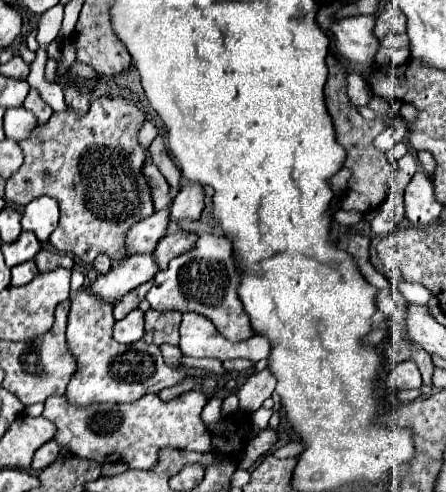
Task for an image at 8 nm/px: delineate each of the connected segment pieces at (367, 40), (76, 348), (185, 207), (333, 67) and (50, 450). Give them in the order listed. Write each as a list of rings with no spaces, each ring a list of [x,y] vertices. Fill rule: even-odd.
[[[372,15],[344,17],[330,25],[336,53],[344,57],[356,73],[362,73],[366,67],[374,63],[374,55],[380,47],[380,41],[372,35],[372,29],[374,29]]]
[[[82,287],[72,299],[70,321],[68,321],[68,345],[74,357],[78,359],[78,371],[68,383],[66,397],[74,405],[90,405],[90,403],[132,403],[146,393],[158,393],[164,387],[172,387],[180,383],[186,375],[200,377],[202,369],[172,369],[164,363],[162,353],[156,345],[148,345],[146,341],[136,341],[132,345],[116,343],[112,337],[114,317],[112,305],[100,301],[98,297],[86,293]]]
[[[184,183],[170,203],[172,219],[198,219],[204,209],[204,189],[200,183]]]
[[[334,55],[326,57],[326,65],[328,65],[328,81],[326,81],[326,87],[324,87],[326,111],[334,121],[336,141],[346,151],[344,167],[348,167],[352,171],[352,177],[348,179],[348,189],[346,189],[346,195],[342,197],[342,201],[340,201],[340,207],[346,209],[346,211],[368,213],[368,211],[374,211],[386,199],[386,183],[388,183],[388,179],[394,171],[394,165],[388,161],[386,153],[378,151],[372,145],[372,139],[376,135],[380,135],[380,131],[386,129],[386,121],[380,119],[380,117],[372,119],[372,121],[362,119],[358,109],[348,101],[348,95],[346,95],[346,69],[342,67],[342,63]],[[340,69],[342,69],[342,75],[340,75]],[[340,85],[342,85],[342,113],[340,113]]]
[[[48,441],[48,445],[42,445],[38,451],[36,451],[36,457],[32,459],[32,469],[34,471],[40,471],[44,467],[48,467],[60,453],[60,447],[56,445],[56,441]]]

